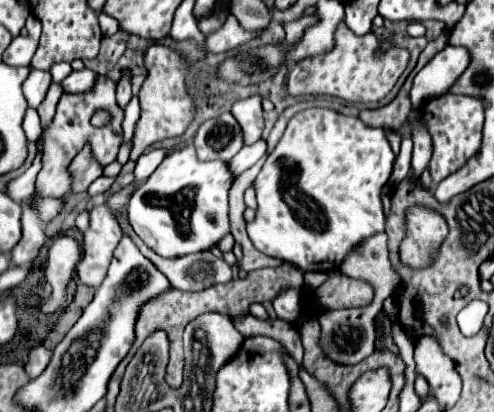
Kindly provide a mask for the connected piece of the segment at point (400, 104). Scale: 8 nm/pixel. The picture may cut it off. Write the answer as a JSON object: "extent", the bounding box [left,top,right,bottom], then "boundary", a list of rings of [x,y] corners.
{"extent":[360,71,414,133],"boundary":[[[414,71],[410,73],[410,77],[406,79],[404,87],[400,89],[400,93],[392,103],[374,111],[360,111],[360,119],[370,127],[384,127],[394,133],[400,133],[400,127],[410,119],[410,113],[412,113],[412,103],[410,103],[412,77],[414,77]]]}

